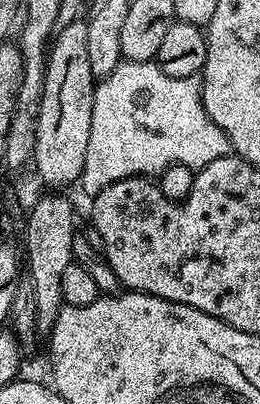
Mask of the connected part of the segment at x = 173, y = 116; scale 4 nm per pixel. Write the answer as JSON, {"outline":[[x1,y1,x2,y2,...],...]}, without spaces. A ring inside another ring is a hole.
{"outline":[[126,60,120,61,119,66,109,73,103,79,96,83,94,92,93,104,93,119,90,124,89,143,85,154,85,165,82,169,82,176,79,181,79,188,88,195,89,198,94,198,101,193,109,184,115,183,117,180,134,178,134,177,154,177,163,173,170,166,189,167,191,170,199,171,208,166,213,160,224,158,227,154,232,153,231,142,225,136,225,132,218,128,212,118,204,110,202,97,202,81,198,75,193,77,171,77,161,72,156,63,150,62,129,62]]}

